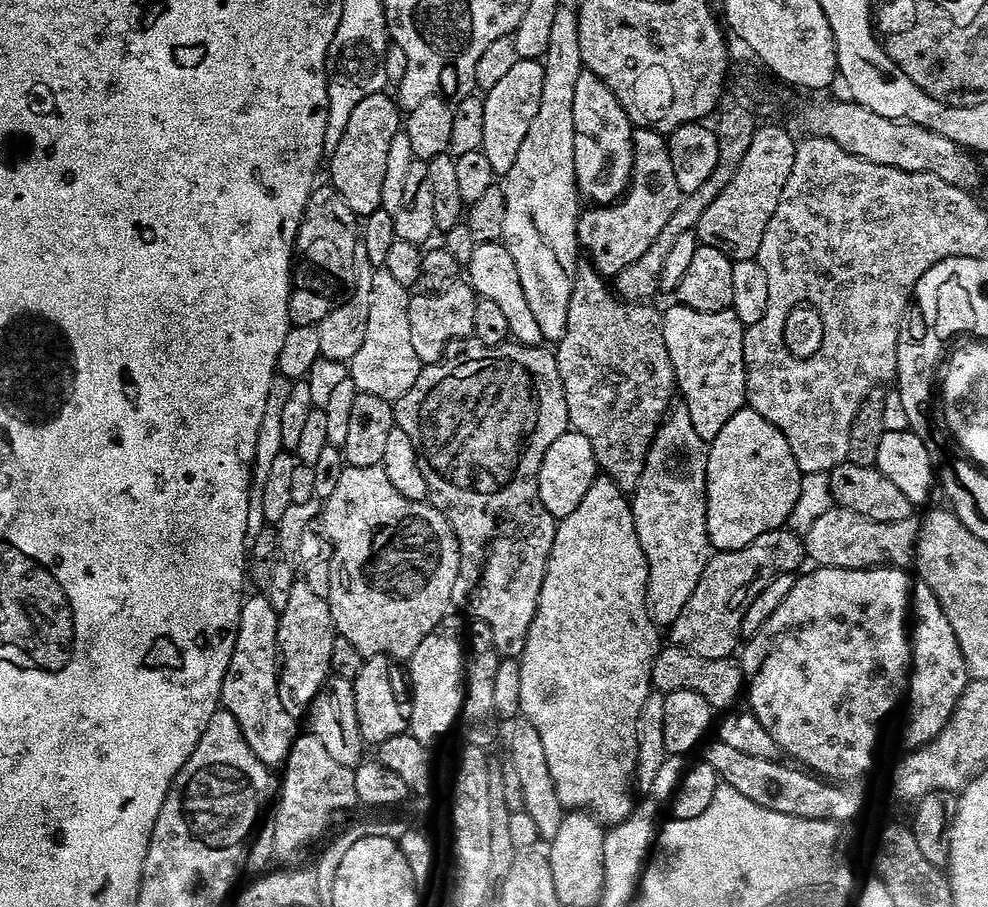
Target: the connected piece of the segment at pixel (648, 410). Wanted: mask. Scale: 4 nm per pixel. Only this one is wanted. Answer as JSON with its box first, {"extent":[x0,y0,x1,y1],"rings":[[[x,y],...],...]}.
{"extent":[554,271,678,494],"rings":[[[580,271],[573,275],[567,294],[566,314],[558,330],[560,337],[554,343],[554,351],[571,427],[594,442],[601,477],[628,494],[635,489],[644,469],[644,455],[656,437],[660,423],[673,407],[672,396],[674,400],[678,389],[670,354],[666,350],[661,309],[656,309],[652,302],[621,300],[616,295],[615,283],[601,276]]]}

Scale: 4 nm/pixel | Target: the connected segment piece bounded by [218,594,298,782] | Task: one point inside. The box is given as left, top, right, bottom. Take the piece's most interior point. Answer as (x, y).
(248, 693)

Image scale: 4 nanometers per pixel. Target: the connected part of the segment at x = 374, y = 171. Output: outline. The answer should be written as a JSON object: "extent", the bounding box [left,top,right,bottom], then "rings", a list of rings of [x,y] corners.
{"extent":[334,87,402,210],"rings":[[[387,87],[366,94],[366,98],[354,106],[350,122],[346,122],[346,130],[342,130],[338,154],[334,154],[334,186],[353,208],[371,210],[379,205],[382,174],[386,171],[386,154],[390,154],[390,142],[401,128],[402,113]]]}

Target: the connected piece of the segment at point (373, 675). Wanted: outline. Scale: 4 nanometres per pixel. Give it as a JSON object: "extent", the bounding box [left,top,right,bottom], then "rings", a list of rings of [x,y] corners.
{"extent":[350,654,410,750],"rings":[[[386,654],[366,656],[356,665],[356,671],[350,677],[350,706],[354,728],[360,747],[365,750],[384,748],[386,742],[394,742],[394,738],[407,733],[410,704],[406,699],[406,688],[402,683],[401,673],[400,676],[396,673],[396,664],[397,661]]]}

